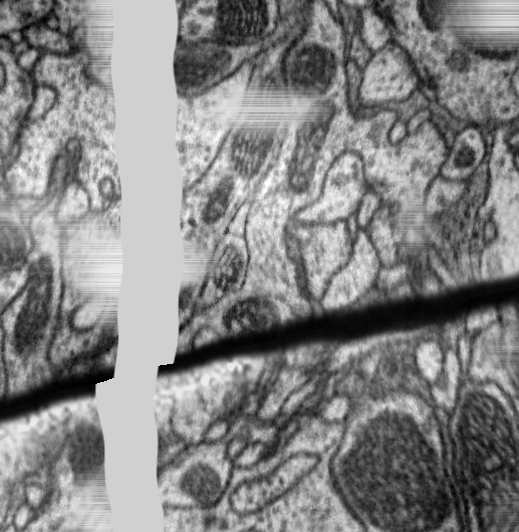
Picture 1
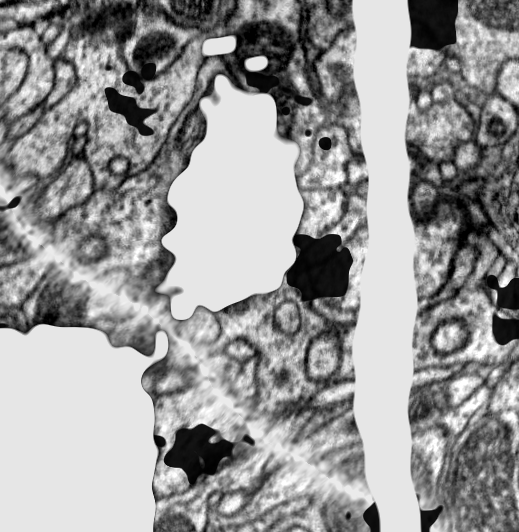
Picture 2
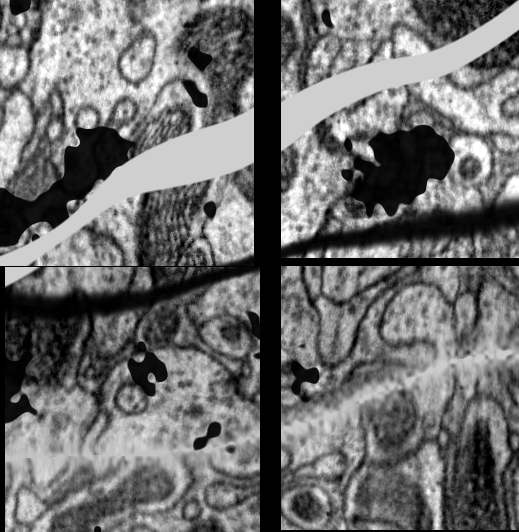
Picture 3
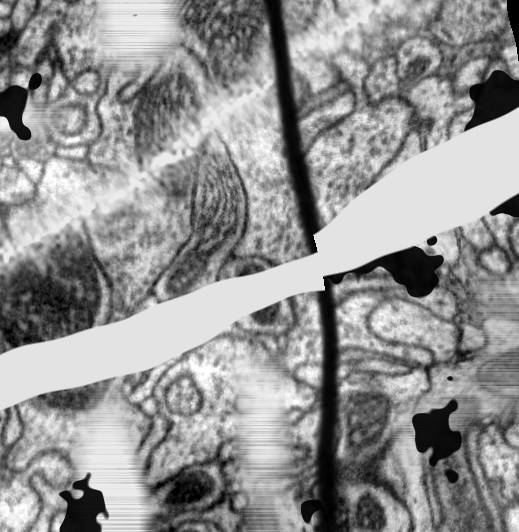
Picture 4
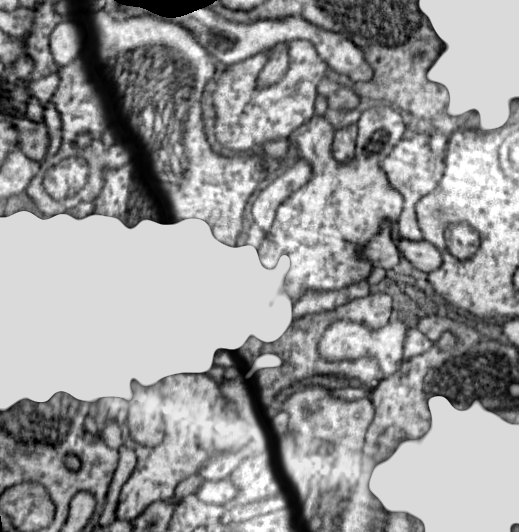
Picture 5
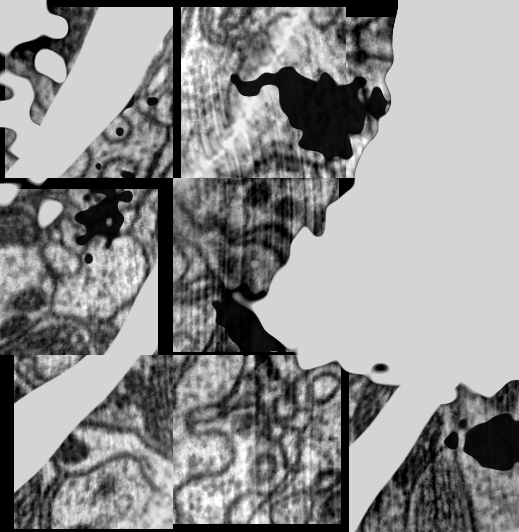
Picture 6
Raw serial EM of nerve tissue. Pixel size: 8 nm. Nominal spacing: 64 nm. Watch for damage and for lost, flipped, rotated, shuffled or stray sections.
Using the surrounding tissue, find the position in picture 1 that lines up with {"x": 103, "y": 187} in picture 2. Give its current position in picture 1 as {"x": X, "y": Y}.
{"x": 95, "y": 210}

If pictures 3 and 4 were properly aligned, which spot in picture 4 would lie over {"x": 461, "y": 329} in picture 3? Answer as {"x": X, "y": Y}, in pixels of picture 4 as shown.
{"x": 461, "y": 347}

